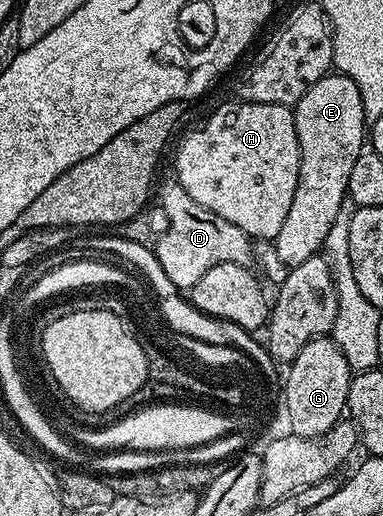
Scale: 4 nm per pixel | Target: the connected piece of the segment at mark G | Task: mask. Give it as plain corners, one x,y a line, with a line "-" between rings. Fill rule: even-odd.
330,337
316,338
302,347
287,371
282,383
282,403
284,399
291,434
307,439
325,437
334,424
341,422
347,405
347,390
354,372
346,357
342,357
342,351

